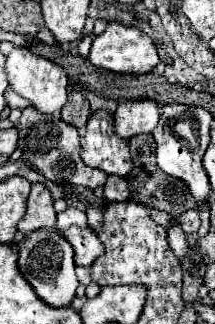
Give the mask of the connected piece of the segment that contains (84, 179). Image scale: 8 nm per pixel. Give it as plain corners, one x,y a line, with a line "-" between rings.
33,107
23,109
23,115
21,115
17,127
19,127
19,147
25,151
23,161
29,167
33,167
35,171
39,171
41,175
49,177
51,181
59,181
59,183
69,181
73,185
83,185
89,189
105,185
107,173
85,165
81,159
81,143
79,143
81,135
79,135
77,127
61,121
59,117
41,115

